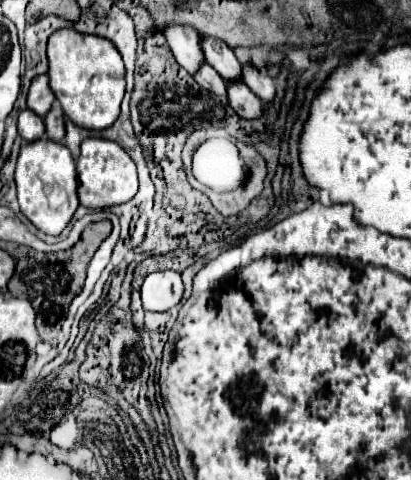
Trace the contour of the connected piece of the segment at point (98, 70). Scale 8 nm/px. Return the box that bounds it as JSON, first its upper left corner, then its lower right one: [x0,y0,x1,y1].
[49,30,125,130]

